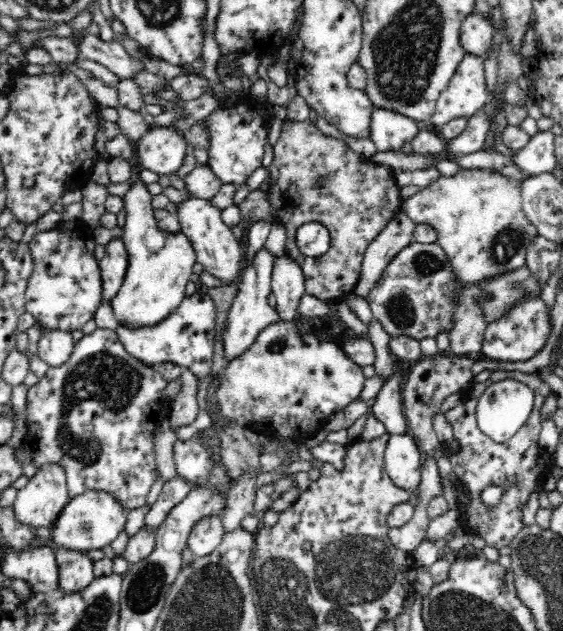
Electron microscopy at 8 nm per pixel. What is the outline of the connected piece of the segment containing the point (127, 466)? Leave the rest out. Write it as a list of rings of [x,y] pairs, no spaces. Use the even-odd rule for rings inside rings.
[[[98,328],[75,343],[70,359],[58,367],[50,366],[46,375],[27,391],[27,440],[22,447],[29,451],[34,463],[61,465],[67,476],[69,496],[86,490],[104,491],[124,508],[136,509],[147,503],[150,487],[159,471],[154,459],[152,441],[156,430],[166,422],[164,389],[168,381],[154,366],[145,364],[126,351],[112,329]]]

